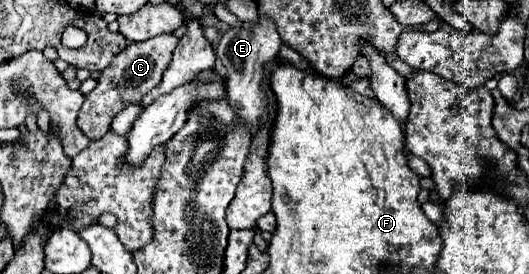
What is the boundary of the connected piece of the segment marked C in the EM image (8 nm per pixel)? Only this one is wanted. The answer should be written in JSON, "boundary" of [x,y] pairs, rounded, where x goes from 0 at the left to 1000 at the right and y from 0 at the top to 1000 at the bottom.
{"boundary":[[[301,124],[293,139],[282,139],[274,153],[251,153],[233,190],[225,190],[210,241],[191,263],[191,285],[183,292],[183,321],[161,350],[161,380],[149,401],[149,467],[176,511],[202,489],[206,453],[214,423],[244,372],[263,372],[285,321],[293,321],[304,299],[304,277],[312,248],[323,226],[327,182],[338,161],[338,131],[331,124]]]}

